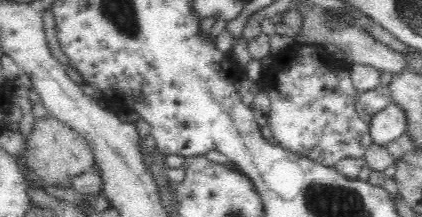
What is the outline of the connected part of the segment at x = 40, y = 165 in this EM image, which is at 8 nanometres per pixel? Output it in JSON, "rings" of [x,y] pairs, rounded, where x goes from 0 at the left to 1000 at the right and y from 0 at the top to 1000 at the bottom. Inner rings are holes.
{"rings":[[[118,525],[83,548],[83,576],[59,645],[59,691],[64,765],[95,811],[102,839],[152,871],[166,862],[166,825],[173,811],[213,783],[225,756],[213,659],[171,585]]]}

